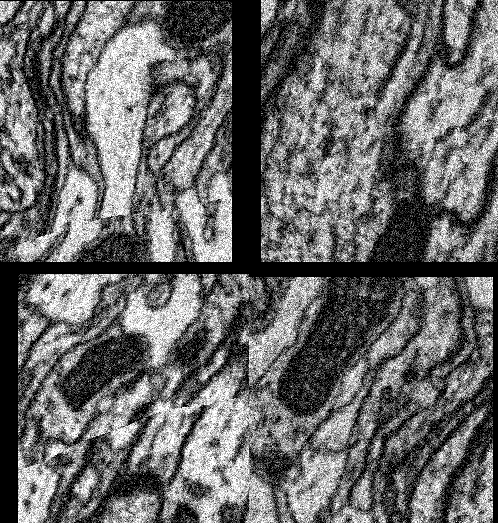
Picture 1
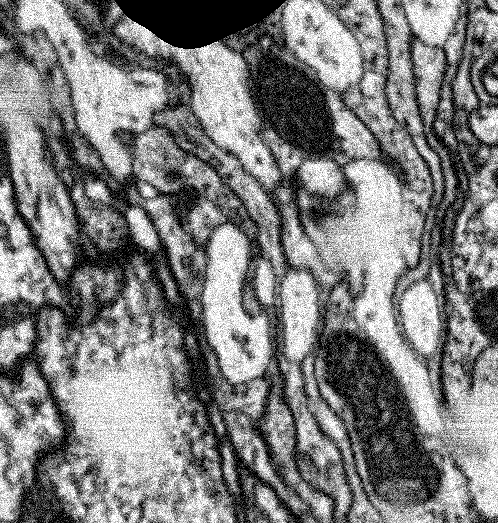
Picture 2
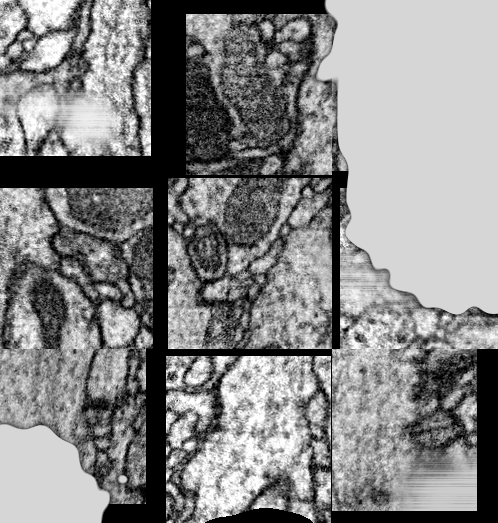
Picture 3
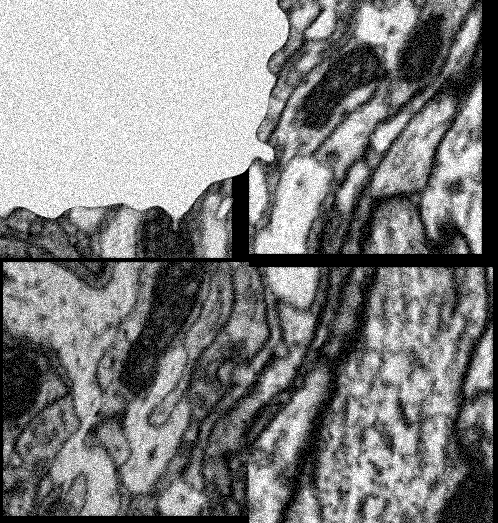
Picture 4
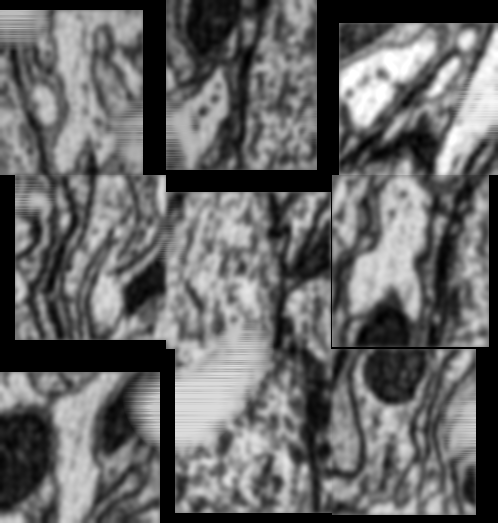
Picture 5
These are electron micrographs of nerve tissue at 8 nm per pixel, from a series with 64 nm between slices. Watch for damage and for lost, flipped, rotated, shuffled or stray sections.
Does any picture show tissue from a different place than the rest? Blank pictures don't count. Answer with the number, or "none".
3

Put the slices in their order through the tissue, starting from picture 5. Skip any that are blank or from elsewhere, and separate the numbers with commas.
5, 2, 1, 4

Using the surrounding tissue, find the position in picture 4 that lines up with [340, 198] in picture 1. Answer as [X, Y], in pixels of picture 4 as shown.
[416, 445]

